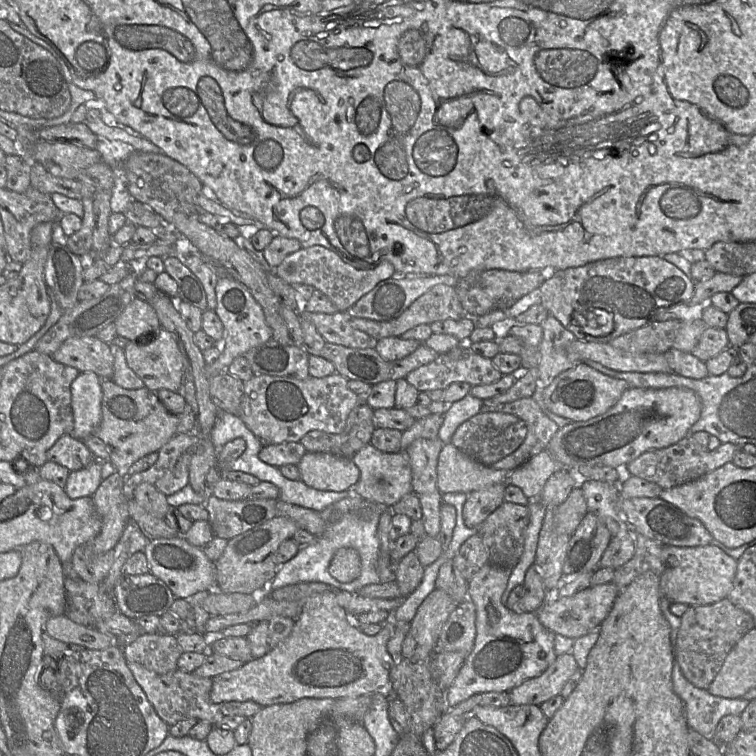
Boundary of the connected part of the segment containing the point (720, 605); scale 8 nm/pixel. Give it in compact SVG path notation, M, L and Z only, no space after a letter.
M728 598L708 605L689 606L680 619L675 659L683 676L701 689L708 688L734 645L755 627L752 616L735 606Z

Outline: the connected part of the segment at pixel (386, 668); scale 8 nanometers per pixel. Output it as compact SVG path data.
M334 591L314 594L303 602L302 612L295 620L291 634L278 646L260 658L244 663L239 669L212 678L210 699L213 703L254 701L261 707L288 704L304 698L356 698L377 692L390 693L390 672L396 665L387 650L397 621L390 611L381 631L375 636L365 635L352 621L350 614L339 605Z

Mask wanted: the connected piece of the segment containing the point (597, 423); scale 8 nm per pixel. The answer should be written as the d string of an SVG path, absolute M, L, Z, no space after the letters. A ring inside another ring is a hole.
M629 387L605 413L559 428L547 450L566 467L597 465L617 468L635 460L644 452L666 448L688 436L690 428L700 418L701 409L698 395L685 387Z

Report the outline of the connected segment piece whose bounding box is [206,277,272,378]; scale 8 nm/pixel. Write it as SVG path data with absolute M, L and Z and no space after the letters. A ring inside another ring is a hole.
M231 277L219 278L215 293L216 309L214 312L223 324L224 335L219 358L206 366L206 374L209 378L225 372L235 358L244 356L252 348L272 339L272 329L266 322L262 307L243 284Z

